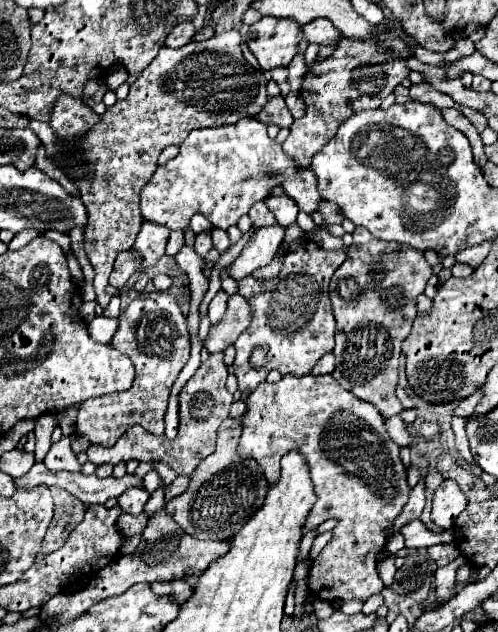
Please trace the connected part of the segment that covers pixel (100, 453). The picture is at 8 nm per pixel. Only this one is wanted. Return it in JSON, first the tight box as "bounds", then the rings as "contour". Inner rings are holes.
{"bounds":[86,352,232,476],"contour":[[[216,352],[210,354],[208,360],[204,360],[200,364],[200,368],[196,370],[196,374],[186,382],[186,386],[180,390],[178,402],[180,402],[180,428],[178,428],[178,436],[174,442],[168,442],[164,436],[154,436],[146,432],[144,428],[132,428],[128,430],[114,446],[100,446],[100,444],[92,444],[86,454],[88,460],[94,462],[96,466],[100,464],[118,464],[120,460],[140,460],[140,462],[148,462],[148,460],[160,460],[170,464],[178,474],[190,476],[194,472],[194,468],[214,452],[216,448],[216,432],[220,428],[220,424],[228,418],[228,408],[232,406],[232,394],[226,390],[226,364],[224,364],[224,354]]]}

